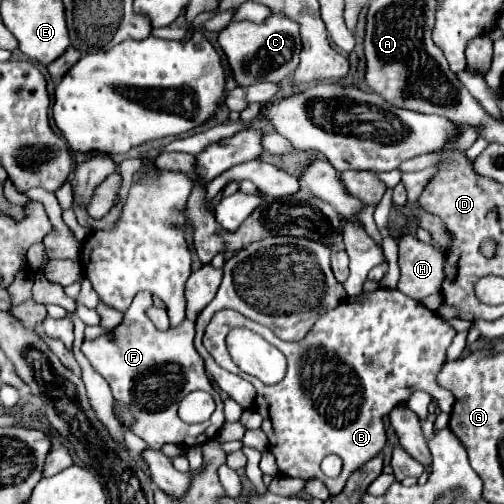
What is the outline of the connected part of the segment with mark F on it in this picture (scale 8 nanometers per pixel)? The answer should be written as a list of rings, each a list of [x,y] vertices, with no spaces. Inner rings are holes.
[[[146,291],[138,293],[124,315],[124,321],[110,335],[84,341],[82,353],[88,357],[94,371],[106,379],[114,399],[128,405],[136,415],[132,433],[144,439],[152,449],[160,449],[166,443],[186,447],[204,445],[214,439],[224,425],[224,403],[220,393],[214,395],[216,391],[204,371],[204,361],[194,349],[194,323],[186,319],[174,329],[160,331],[146,315],[148,307],[152,307],[152,295]],[[196,389],[208,391],[216,399],[216,411],[208,419],[208,425],[188,425],[178,417],[178,403],[188,391]]]

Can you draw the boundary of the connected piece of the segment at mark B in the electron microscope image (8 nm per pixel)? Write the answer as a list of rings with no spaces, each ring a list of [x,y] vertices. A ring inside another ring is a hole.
[[[376,289],[374,293],[362,293],[356,299],[348,297],[346,301],[342,301],[336,309],[332,309],[324,317],[320,317],[320,321],[312,327],[308,337],[304,337],[304,341],[300,341],[300,343],[280,341],[268,327],[264,327],[256,321],[250,321],[234,310],[221,310],[213,316],[212,321],[206,327],[204,347],[210,351],[210,355],[216,359],[216,363],[222,369],[228,369],[228,371],[244,377],[246,381],[250,381],[256,387],[256,411],[260,411],[264,417],[262,431],[268,435],[270,449],[276,457],[280,473],[284,473],[288,477],[298,477],[298,479],[320,479],[328,485],[330,495],[338,495],[342,491],[342,487],[346,485],[346,479],[356,469],[360,469],[368,459],[372,459],[374,455],[378,455],[382,451],[384,441],[386,441],[386,431],[384,431],[382,419],[398,403],[406,403],[408,397],[412,395],[412,391],[424,389],[440,403],[440,409],[444,413],[452,411],[454,395],[448,389],[438,385],[436,375],[440,373],[440,369],[446,363],[444,361],[446,349],[450,347],[454,335],[456,335],[454,327],[450,327],[448,321],[444,321],[434,311],[426,309],[420,301],[404,295],[398,289]],[[232,325],[244,325],[244,327],[256,331],[258,335],[262,335],[266,341],[270,341],[278,349],[282,349],[282,353],[288,359],[288,373],[280,383],[264,385],[260,379],[242,373],[234,365],[234,361],[226,349],[226,335],[232,329]],[[330,453],[340,455],[344,461],[342,475],[336,479],[330,479],[320,473],[320,461]]]

